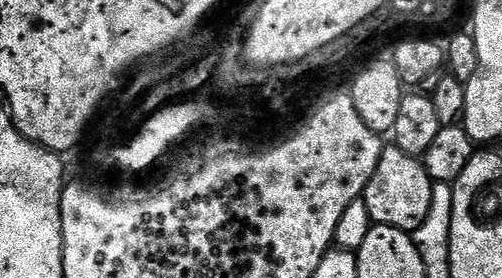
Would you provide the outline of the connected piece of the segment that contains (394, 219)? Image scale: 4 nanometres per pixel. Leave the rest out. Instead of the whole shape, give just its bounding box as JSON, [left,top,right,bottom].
[364,145,434,233]

